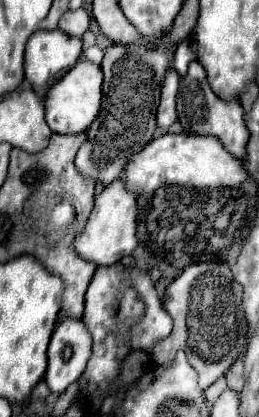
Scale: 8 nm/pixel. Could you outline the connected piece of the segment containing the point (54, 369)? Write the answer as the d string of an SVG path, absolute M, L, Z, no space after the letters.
M63 319L49 343L49 367L45 381L53 393L63 393L75 383L91 357L91 333L81 319Z

